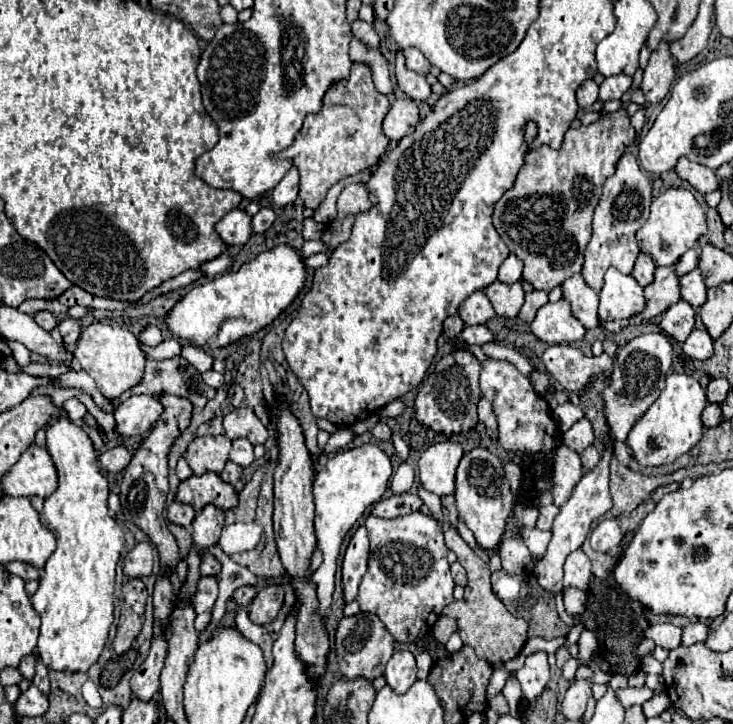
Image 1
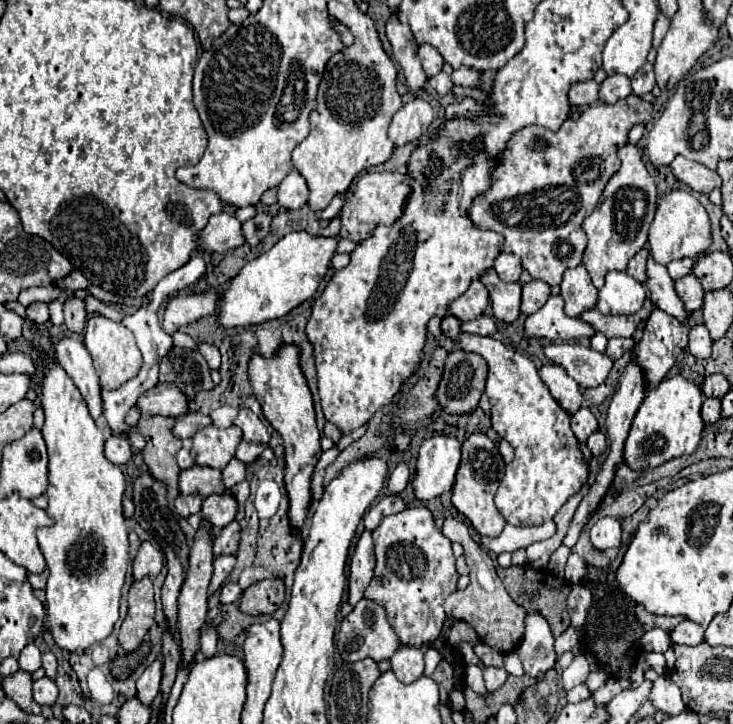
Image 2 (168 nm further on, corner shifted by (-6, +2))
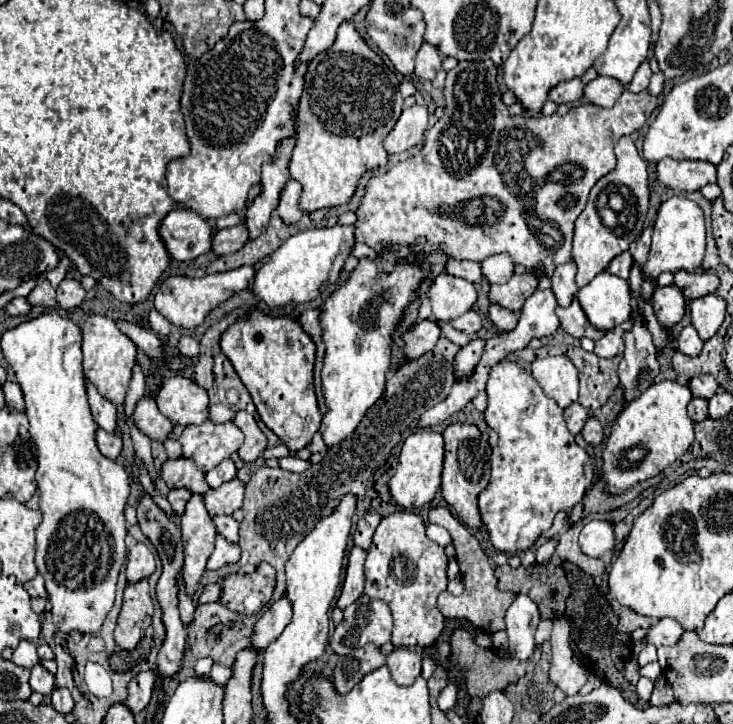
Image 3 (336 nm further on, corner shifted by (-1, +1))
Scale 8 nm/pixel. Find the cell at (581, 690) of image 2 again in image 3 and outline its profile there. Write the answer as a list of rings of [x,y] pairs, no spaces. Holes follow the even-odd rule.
[[[564,617],[554,621],[550,643],[552,643],[552,665],[548,671],[548,679],[566,695],[576,695],[588,679],[588,669],[570,649],[570,625]]]

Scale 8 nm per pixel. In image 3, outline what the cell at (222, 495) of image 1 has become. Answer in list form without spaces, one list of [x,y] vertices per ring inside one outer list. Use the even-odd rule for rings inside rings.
[[[166,459],[162,469],[160,469],[162,481],[168,485],[168,489],[178,489],[186,487],[192,493],[204,495],[210,487],[204,481],[204,473],[192,463],[192,459]]]

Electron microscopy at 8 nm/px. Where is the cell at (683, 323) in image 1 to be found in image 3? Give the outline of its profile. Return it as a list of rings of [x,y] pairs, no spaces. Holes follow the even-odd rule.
[[[650,223],[650,225],[642,231],[642,235],[636,239],[636,243],[632,245],[632,257],[634,257],[634,261],[636,261],[640,267],[642,267],[642,265],[646,263],[646,259],[648,259],[652,229],[654,229],[654,223]]]

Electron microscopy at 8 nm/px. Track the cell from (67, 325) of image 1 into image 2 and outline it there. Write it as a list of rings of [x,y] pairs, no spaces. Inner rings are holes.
[[[67,298],[67,302],[65,302],[65,326],[71,332],[83,334],[85,322],[87,322],[87,312],[85,312],[83,300],[79,300],[79,298]]]

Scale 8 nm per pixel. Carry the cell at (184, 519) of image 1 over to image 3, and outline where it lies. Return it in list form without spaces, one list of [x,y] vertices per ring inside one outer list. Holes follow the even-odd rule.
[[[170,489],[168,491],[166,499],[170,501],[170,505],[176,511],[176,515],[182,515],[184,513],[184,507],[186,507],[186,501],[190,499],[190,495],[192,493],[188,489]]]

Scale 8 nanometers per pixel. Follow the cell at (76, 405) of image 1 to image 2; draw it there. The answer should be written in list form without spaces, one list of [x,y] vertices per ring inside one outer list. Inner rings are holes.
[[[59,338],[53,342],[55,358],[61,364],[61,368],[69,374],[69,378],[75,382],[77,390],[81,392],[83,400],[89,406],[89,414],[93,418],[101,416],[101,386],[99,376],[91,364],[91,356],[87,354],[81,340],[75,338]]]

